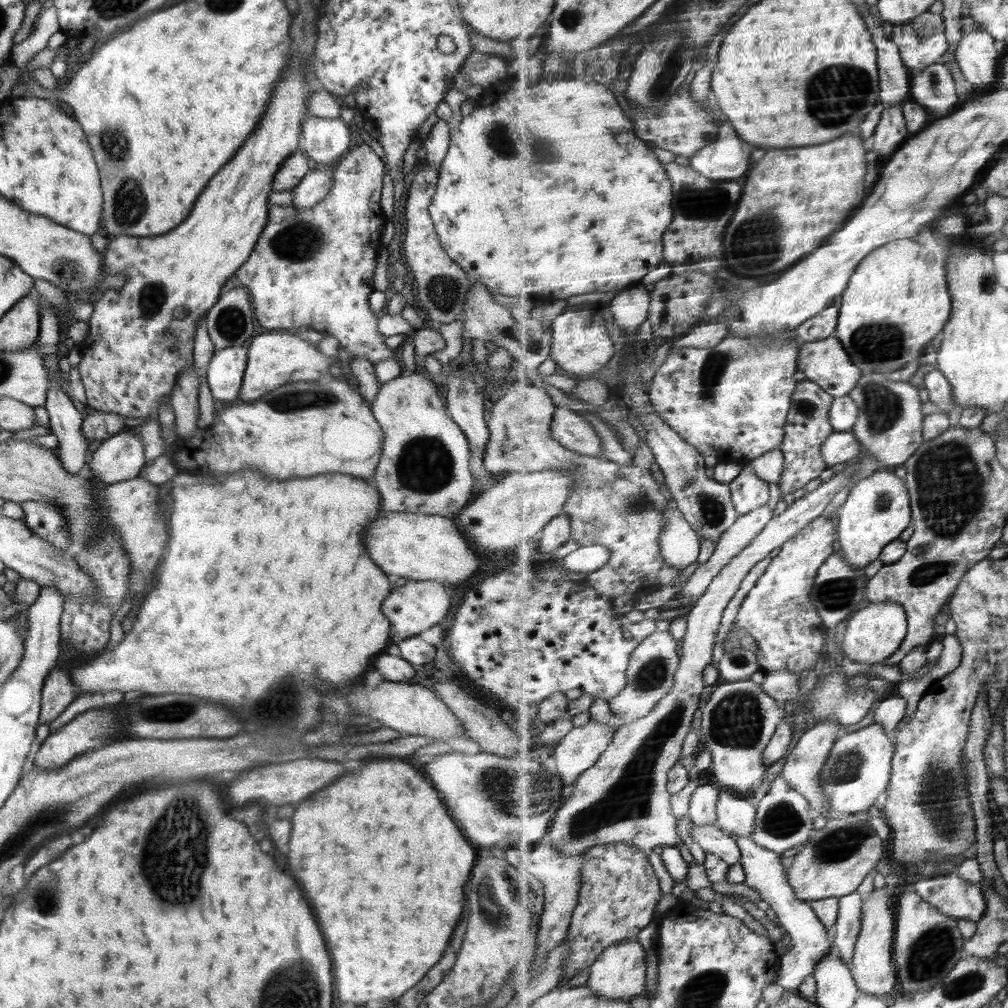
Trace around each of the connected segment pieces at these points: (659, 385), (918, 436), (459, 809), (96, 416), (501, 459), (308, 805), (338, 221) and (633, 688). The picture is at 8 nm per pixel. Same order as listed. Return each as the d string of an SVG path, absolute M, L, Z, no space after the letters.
M728 335L714 348L671 349L668 358L659 368L650 394L660 416L677 430L690 444L697 446L705 456L716 456L720 463L750 464L753 460L782 448L787 438L788 417L793 396L799 387L794 376L798 374L803 341L797 338L771 342L769 338L756 340L748 336Z
M888 374L864 375L858 386L849 394L860 407L856 426L853 428L865 450L874 454L887 468L902 468L927 441L924 425L924 402L920 398L920 386L910 382L893 381Z
M484 751L472 755L460 752L442 754L426 764L426 776L430 778L434 788L444 796L444 804L450 808L452 816L460 822L464 834L472 842L480 846L494 846L502 842L504 848L508 848L508 852L512 850L512 846L528 844L520 850L530 850L541 844L550 832L550 827L554 824L565 800L562 796L563 778L551 766L548 757L538 753L508 757Z
M98 410L83 419L81 429L89 441L104 440L127 428L124 419L121 414Z
M536 378L511 379L504 389L495 395L489 404L491 417L487 419L489 439L483 451L484 475L492 474L492 479L508 472L538 472L550 469L566 469L577 478L577 488L571 494L571 500L564 507L564 514L571 516L574 539L584 546L602 544L612 549L612 560L608 570L590 573L586 582L592 585L601 596L608 599L628 596L634 603L652 596L652 592L672 585L680 577L680 568L672 568L664 560L660 538L663 536L666 516L671 500L662 494L662 484L654 478L652 470L631 465L622 465L605 458L583 455L578 451L566 448L553 437L552 427L559 409L561 399L559 394Z
M372 760L364 764L362 770L350 772L326 790L320 790L312 794L308 800L300 802L294 816L292 816L292 836L290 836L290 852L288 852L288 864L292 870L292 876L300 882L306 896L310 898L312 908L316 910L318 922L322 926L322 934L328 934L326 944L328 952L334 962L334 984L338 990L340 1002L354 1002L354 1004L366 1004L370 1000L396 999L402 996L402 992L416 986L426 972L438 960L442 958L450 936L458 924L458 918L462 914L464 904L464 884L470 878L470 870L474 866L476 854L472 846L464 840L452 818L448 816L442 800L438 798L438 792L432 788L432 784L416 772L410 764L398 762L398 760Z
M362 144L356 150L346 153L346 158L338 162L338 166L332 168L332 188L328 194L318 204L312 208L294 208L291 205L280 206L278 204L270 205L268 211L268 220L264 230L260 233L260 238L256 241L255 247L252 249L248 260L241 264L241 267L235 272L236 278L241 286L244 287L252 296L253 316L260 326L268 328L268 330L278 330L278 328L300 328L300 326L310 326L314 324L314 330L322 332L321 335L332 335L339 342L350 356L367 356L368 360L375 365L379 360L393 358L395 351L386 347L384 343L386 337L382 336L377 329L379 315L372 312L369 307L369 296L373 292L373 274L376 266L377 249L383 246L381 236L386 217L380 207L380 195L382 190L382 178L384 178L384 163L380 156L376 155L370 147Z
M656 630L651 636L646 638L640 647L635 651L628 669L628 686L614 699L610 699L614 714L622 718L630 718L632 722L642 720L642 718L652 714L655 708L670 694L675 687L676 675L681 665L682 644L668 631Z

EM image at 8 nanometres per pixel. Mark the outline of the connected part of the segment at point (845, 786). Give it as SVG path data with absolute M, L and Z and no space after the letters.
M876 722L838 739L821 774L822 788L829 796L836 815L874 811L878 798L884 792L888 794L891 788L896 749L897 745L888 736L886 727Z

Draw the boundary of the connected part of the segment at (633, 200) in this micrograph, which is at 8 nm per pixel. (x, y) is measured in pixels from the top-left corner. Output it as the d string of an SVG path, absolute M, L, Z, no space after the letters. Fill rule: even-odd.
M553 75L552 80L554 82L550 82L550 78L546 80L547 77L537 78L538 86L522 86L522 88L498 88L498 92L494 94L494 96L490 96L490 106L478 106L475 108L470 115L467 116L457 116L458 119L451 125L450 131L450 145L448 146L448 151L446 152L446 157L442 161L440 168L438 170L438 178L436 185L436 190L431 200L431 205L428 207L429 215L433 220L433 225L438 235L438 240L442 245L442 248L446 251L446 254L456 263L462 270L467 274L467 277L472 280L474 283L480 283L486 286L488 290L493 294L500 298L500 300L508 300L508 297L516 297L522 296L522 294L536 294L536 292L546 292L546 294L550 294L552 290L556 292L556 298L570 298L570 296L578 296L578 294L588 294L588 292L616 292L617 294L625 291L631 286L638 285L644 276L648 276L652 270L656 270L656 268L660 268L660 265L665 264L665 240L664 235L667 234L668 228L671 227L671 224L675 222L675 189L673 188L672 179L668 174L667 165L660 162L660 158L656 154L654 154L654 150L649 146L650 141L644 140L643 137L640 137L637 132L637 125L626 116L626 110L620 106L620 102L616 98L616 94L608 88L608 86L604 86L604 84L598 84L598 82L588 82L588 80L576 80L572 78L570 75L559 76ZM492 108L522 108L522 110L534 110L534 112L540 112L540 114L494 114L494 110ZM558 120L566 120L564 124L562 124L562 134L558 134ZM538 138L544 138L544 140L550 140L552 142L552 146L554 146L554 160L552 162L532 162L532 158L516 158L516 152L512 154L508 154L508 152L504 152L504 148L516 148L516 146L534 146L534 142L538 140Z

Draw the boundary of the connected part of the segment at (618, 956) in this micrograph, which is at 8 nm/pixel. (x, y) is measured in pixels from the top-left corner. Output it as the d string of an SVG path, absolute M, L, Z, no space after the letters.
M638 937L622 940L608 948L606 952L591 966L591 977L588 987L604 999L624 999L632 1002L634 999L641 998L641 994L646 992L646 976L648 976L648 952L644 948L644 944L638 941Z

